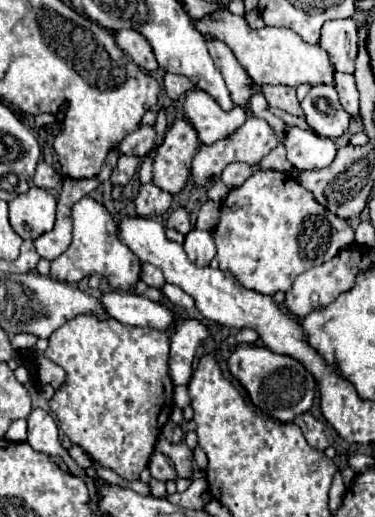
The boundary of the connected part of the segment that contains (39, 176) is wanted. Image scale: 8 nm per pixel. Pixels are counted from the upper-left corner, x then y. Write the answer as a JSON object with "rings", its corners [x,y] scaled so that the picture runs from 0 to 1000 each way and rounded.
{"rings":[[[109,309],[99,317],[88,356],[104,360],[104,364],[120,364],[120,368],[141,368],[141,364],[152,364],[163,356],[163,340],[131,317],[120,317],[120,309]]]}

